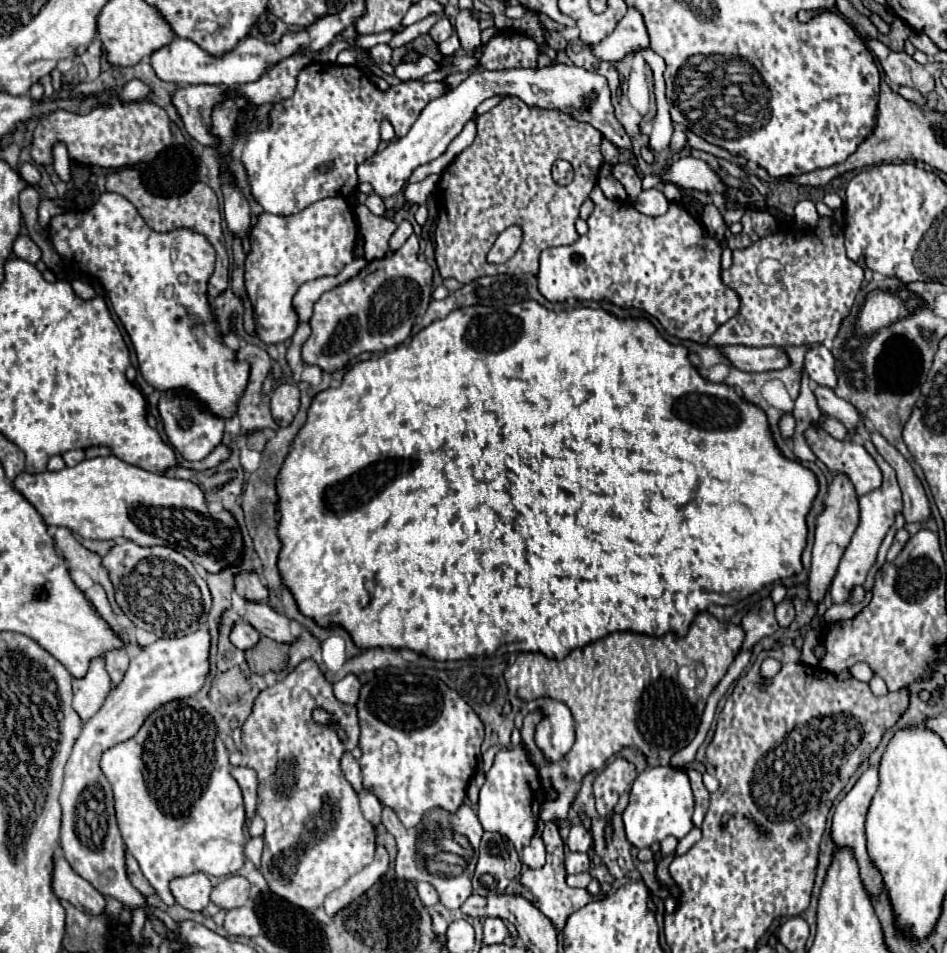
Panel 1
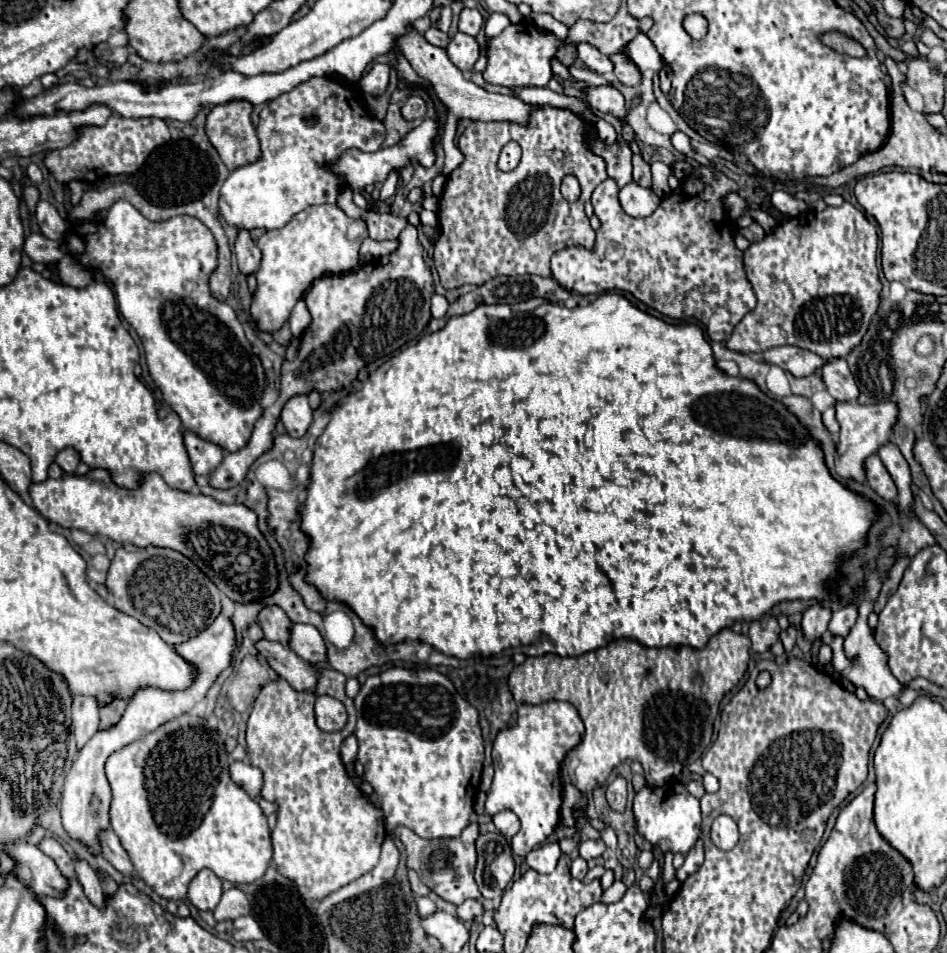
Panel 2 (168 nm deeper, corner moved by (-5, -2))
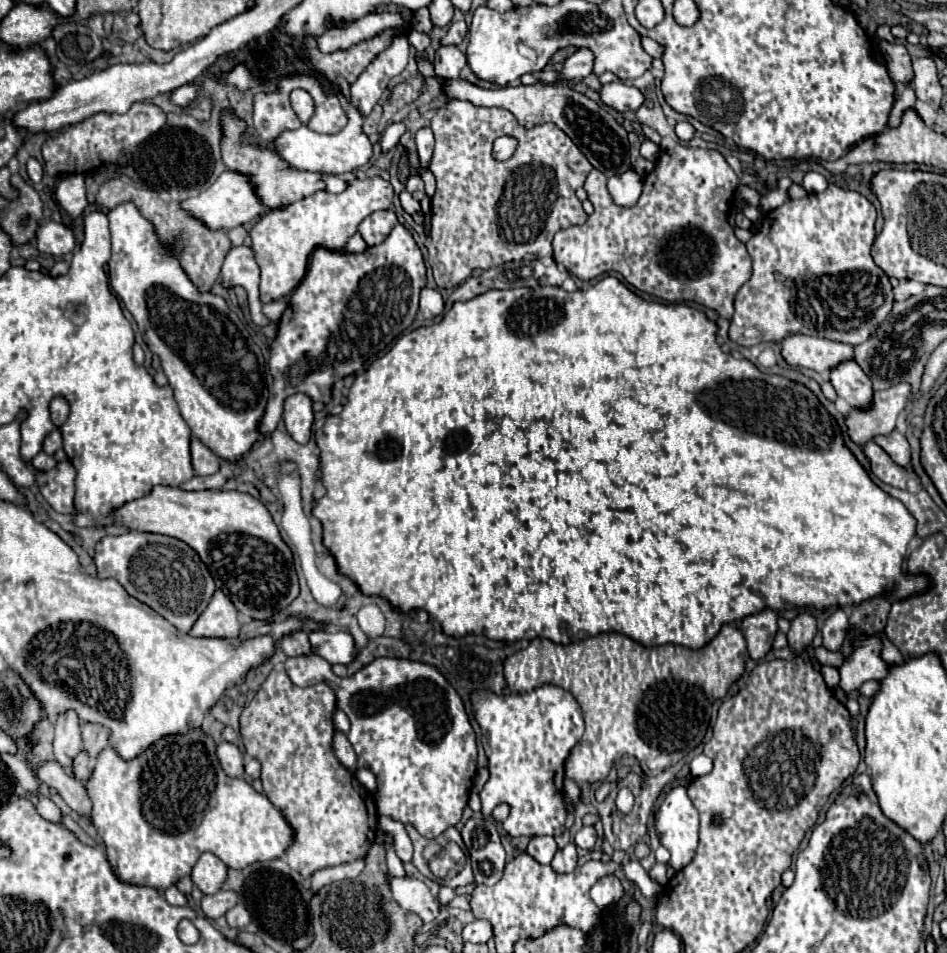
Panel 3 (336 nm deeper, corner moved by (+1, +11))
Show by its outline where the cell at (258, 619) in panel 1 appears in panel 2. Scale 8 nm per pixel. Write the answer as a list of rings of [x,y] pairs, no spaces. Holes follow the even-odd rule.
[[[292,623],[292,639],[288,647],[308,663],[322,663],[326,659],[326,645],[314,625]]]

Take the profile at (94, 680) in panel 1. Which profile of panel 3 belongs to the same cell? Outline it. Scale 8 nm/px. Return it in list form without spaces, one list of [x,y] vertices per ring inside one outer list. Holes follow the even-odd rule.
[[[68,710],[66,714],[60,714],[56,720],[56,732],[54,732],[54,758],[62,768],[70,768],[78,752],[82,750],[82,738],[80,738],[80,720],[76,712]]]

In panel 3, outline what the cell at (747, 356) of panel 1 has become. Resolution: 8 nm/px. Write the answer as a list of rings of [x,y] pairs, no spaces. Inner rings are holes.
[[[794,334],[780,342],[782,356],[790,366],[804,366],[816,372],[830,372],[834,366],[854,360],[854,346],[842,342]]]

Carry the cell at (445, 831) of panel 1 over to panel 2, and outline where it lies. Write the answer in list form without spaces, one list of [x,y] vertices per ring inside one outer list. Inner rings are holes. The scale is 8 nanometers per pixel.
[[[470,821],[470,825],[462,831],[456,839],[420,839],[412,829],[400,825],[394,829],[394,835],[404,843],[406,855],[408,855],[408,869],[414,869],[420,879],[444,901],[450,901],[454,905],[464,903],[466,899],[478,899],[480,891],[474,881],[474,865],[476,865],[476,839],[480,835],[480,827],[476,821]]]

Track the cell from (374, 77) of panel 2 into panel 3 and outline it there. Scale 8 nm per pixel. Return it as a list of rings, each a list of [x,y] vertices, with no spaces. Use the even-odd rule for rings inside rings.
[[[404,34],[378,54],[378,58],[364,70],[364,74],[350,86],[350,104],[366,118],[378,104],[388,82],[398,76],[408,64],[410,46]]]

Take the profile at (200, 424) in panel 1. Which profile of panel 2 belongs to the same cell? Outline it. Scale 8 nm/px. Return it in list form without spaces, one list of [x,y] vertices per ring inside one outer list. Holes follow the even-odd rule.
[[[184,429],[184,445],[186,445],[188,457],[196,475],[208,475],[224,459],[222,447],[216,447],[216,443],[200,439],[196,433],[188,429]]]

